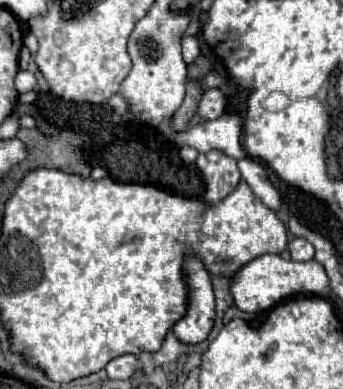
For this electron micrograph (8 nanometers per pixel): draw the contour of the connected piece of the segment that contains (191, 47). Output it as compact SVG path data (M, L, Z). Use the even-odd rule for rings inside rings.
M184 36L182 38L182 56L186 64L192 64L200 56L200 44L196 36Z

